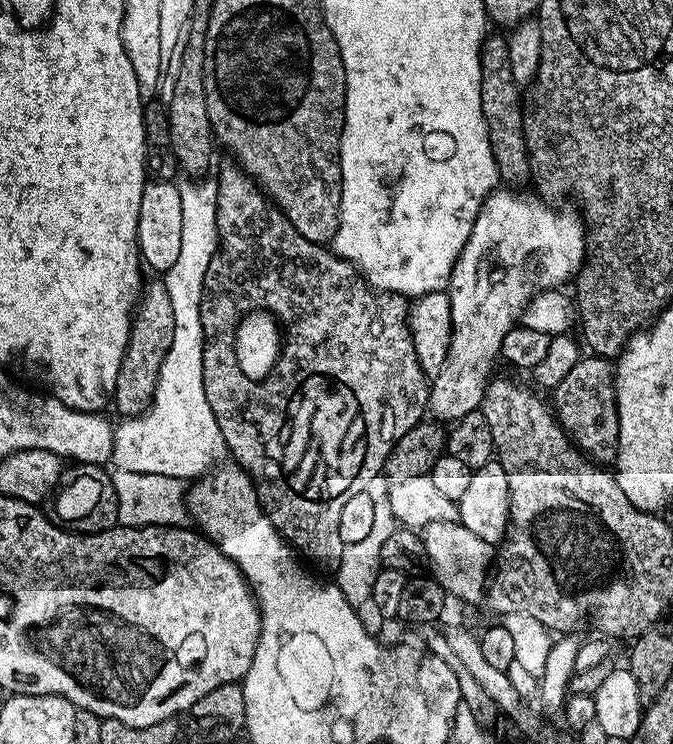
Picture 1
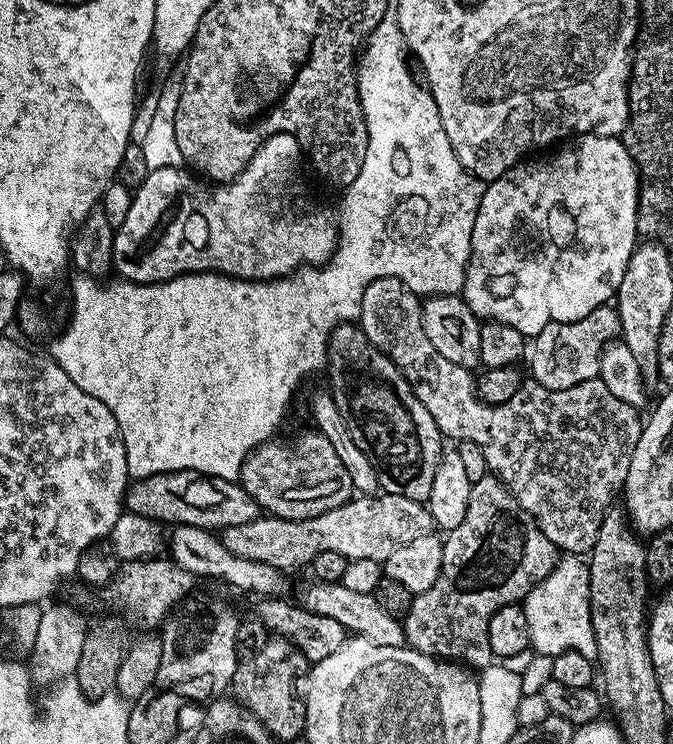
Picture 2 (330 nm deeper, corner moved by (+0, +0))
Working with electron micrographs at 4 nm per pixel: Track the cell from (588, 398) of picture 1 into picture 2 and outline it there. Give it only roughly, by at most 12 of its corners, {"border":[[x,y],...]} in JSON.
{"border":[[396,276],[358,323],[441,437],[474,442],[564,554],[588,554],[642,416],[599,379],[475,393]]}

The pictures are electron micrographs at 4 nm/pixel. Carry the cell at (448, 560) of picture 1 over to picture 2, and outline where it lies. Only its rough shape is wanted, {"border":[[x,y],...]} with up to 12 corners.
{"border":[[360,494],[312,520],[223,529],[238,558],[284,570],[326,550],[383,562],[429,535],[419,500]]}

